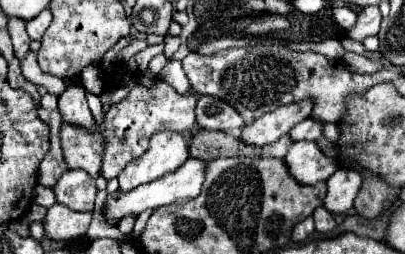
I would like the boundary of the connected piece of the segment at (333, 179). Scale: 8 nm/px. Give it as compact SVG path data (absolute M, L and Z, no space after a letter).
M338 168L330 178L328 178L328 192L324 198L324 208L334 214L344 214L352 208L356 192L360 190L362 176L354 170L344 170Z

